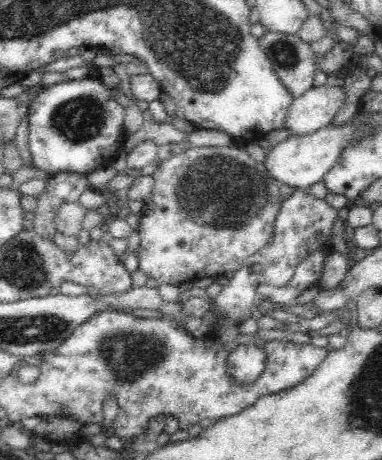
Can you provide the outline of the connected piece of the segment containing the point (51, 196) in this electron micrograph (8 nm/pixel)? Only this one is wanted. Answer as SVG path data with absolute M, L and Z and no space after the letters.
M56 173L45 180L46 188L37 197L38 205L33 211L33 230L46 237L48 240L54 238L57 232L55 227L55 216L60 206L76 202L80 195L87 190L89 184L86 174L80 173Z

